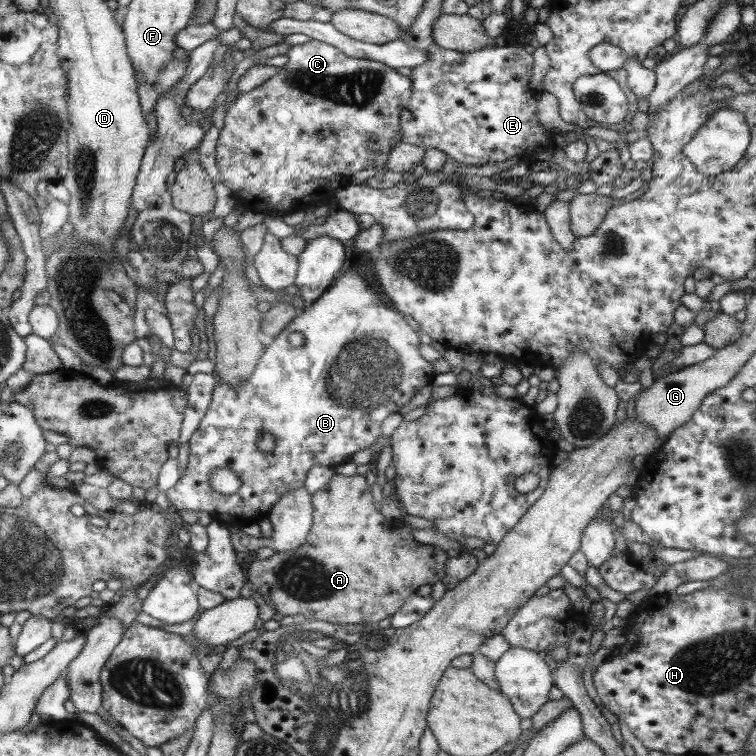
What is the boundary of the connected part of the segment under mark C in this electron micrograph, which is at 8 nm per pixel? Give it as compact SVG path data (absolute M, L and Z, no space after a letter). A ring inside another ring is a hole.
M311 39L305 44L297 44L290 47L285 54L287 63L278 69L278 73L267 78L263 84L256 86L253 90L236 94L233 104L225 112L223 129L219 131L219 138L215 146L215 165L219 169L219 182L229 189L237 205L240 205L244 212L281 212L281 214L293 214L293 212L305 212L308 207L318 204L326 204L334 201L334 192L344 186L341 183L343 176L351 176L359 170L375 168L379 172L383 162L387 160L389 152L400 142L402 137L400 127L400 114L411 104L412 79L407 75L397 74L392 67L385 66L385 63L370 61L369 59L353 58L346 55L344 51L337 50L318 40ZM375 144L377 151L369 151L369 146Z

